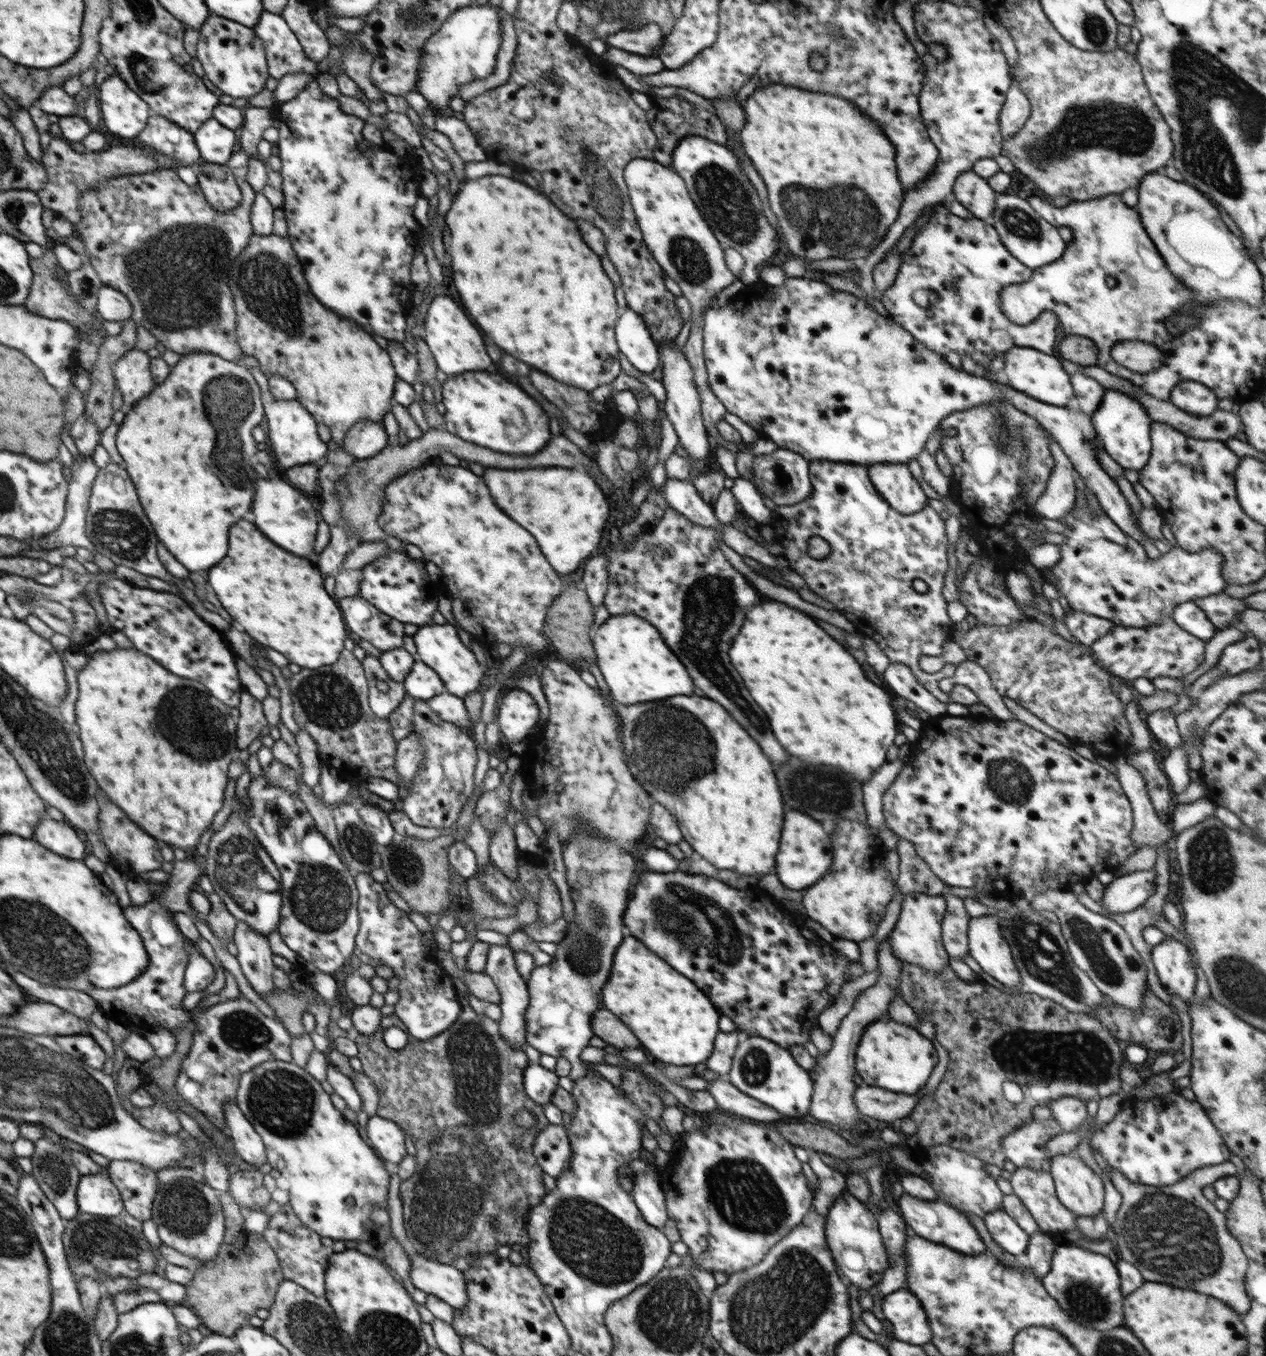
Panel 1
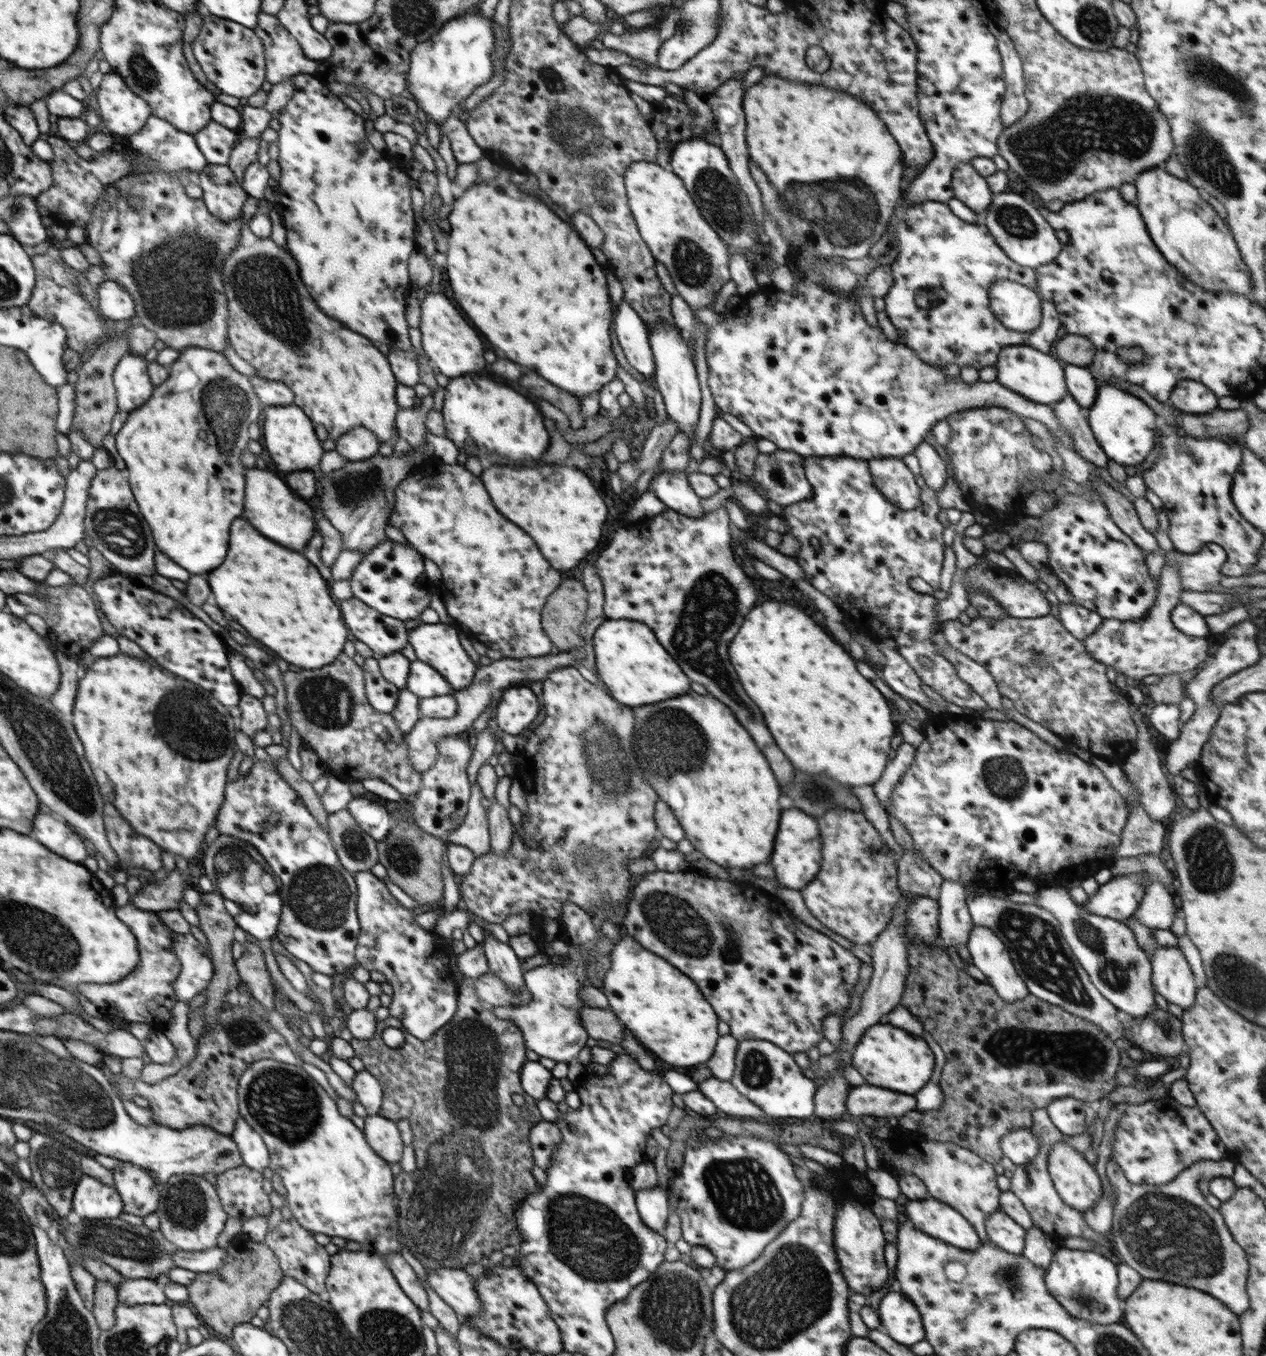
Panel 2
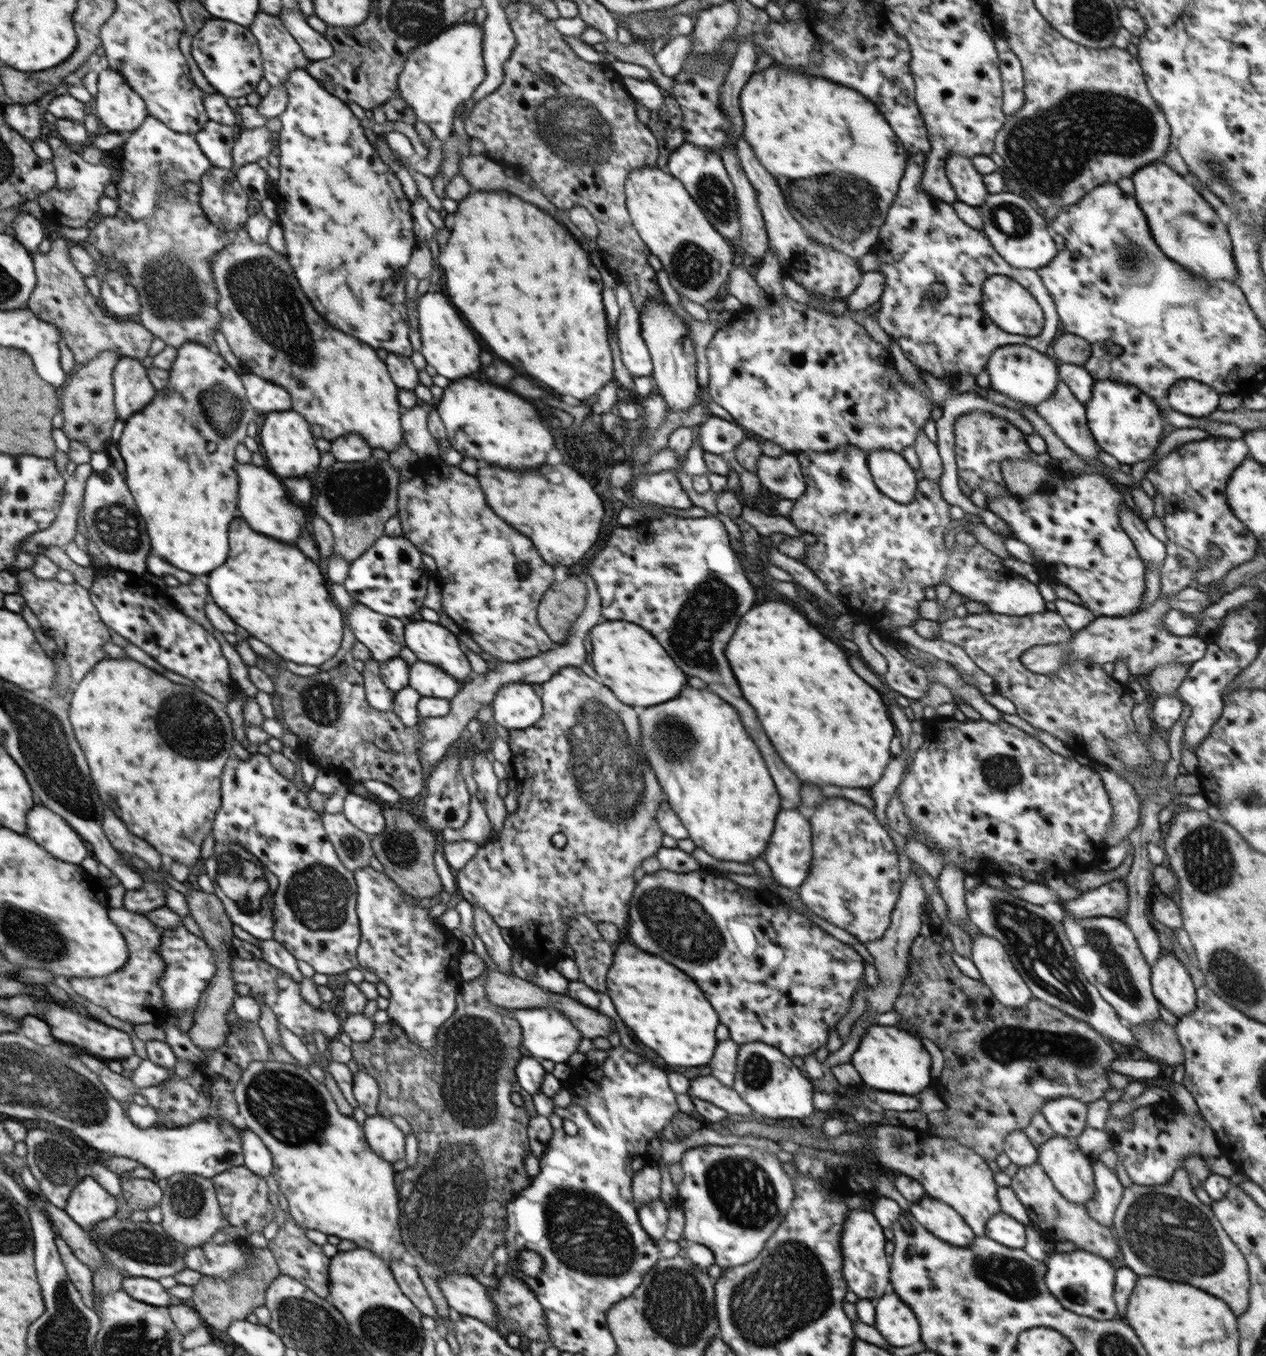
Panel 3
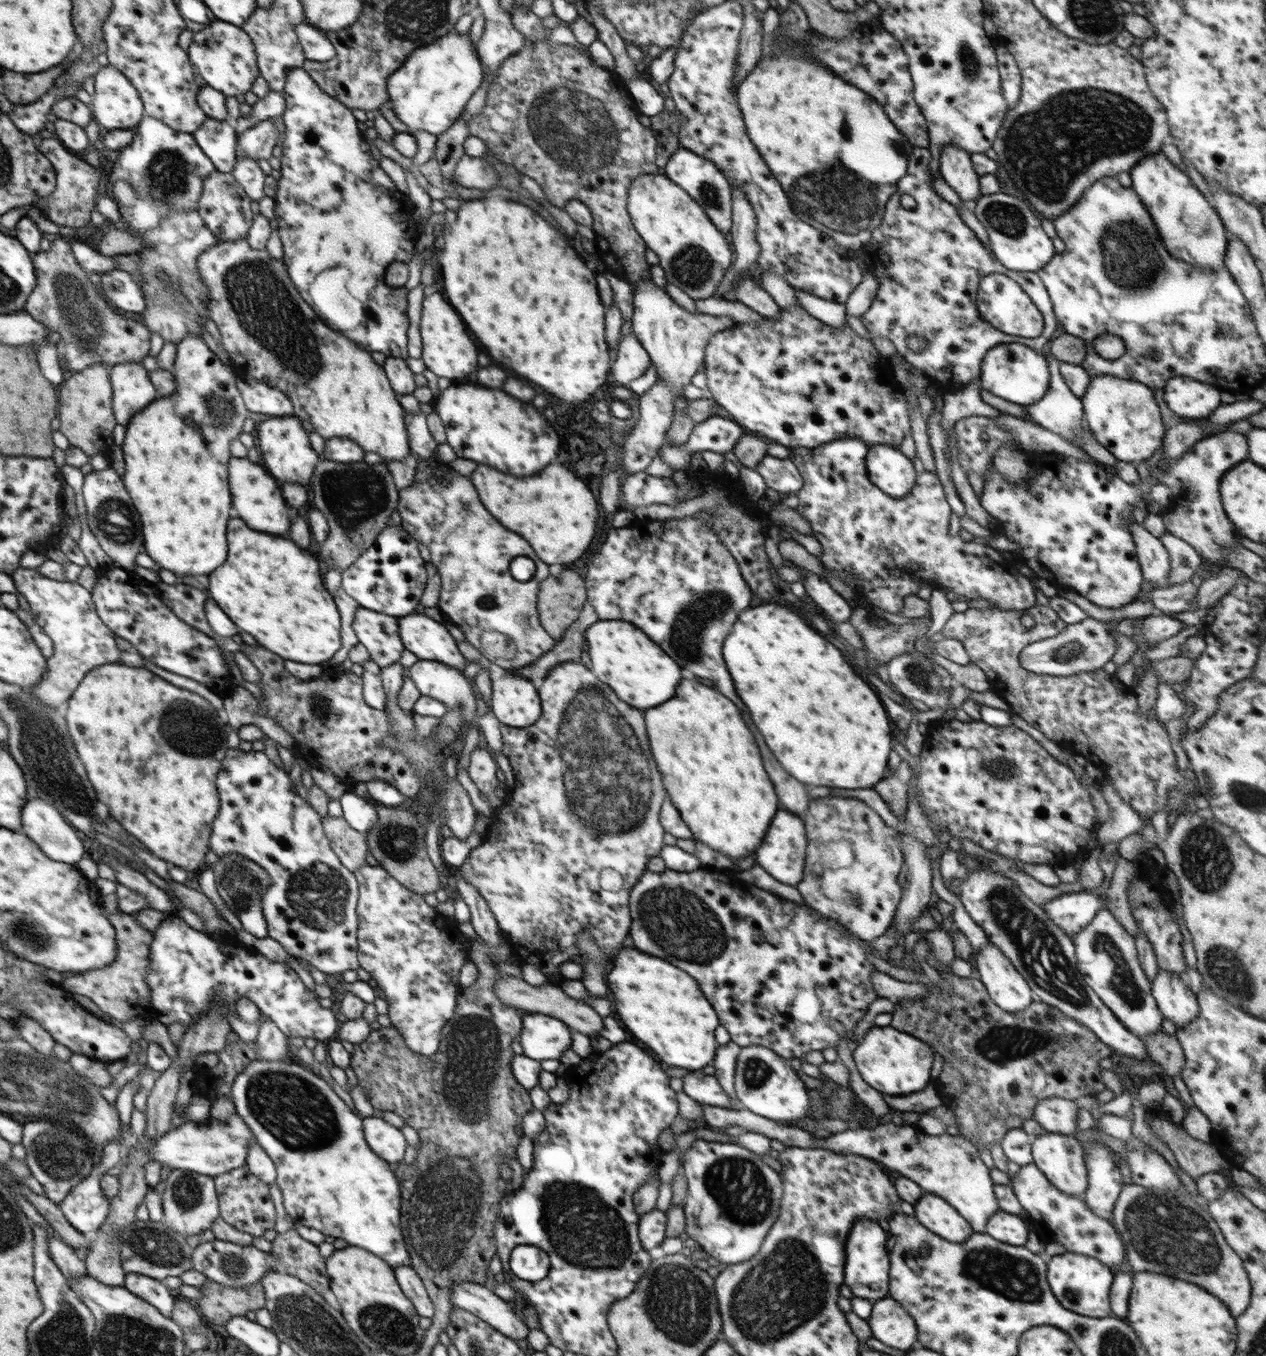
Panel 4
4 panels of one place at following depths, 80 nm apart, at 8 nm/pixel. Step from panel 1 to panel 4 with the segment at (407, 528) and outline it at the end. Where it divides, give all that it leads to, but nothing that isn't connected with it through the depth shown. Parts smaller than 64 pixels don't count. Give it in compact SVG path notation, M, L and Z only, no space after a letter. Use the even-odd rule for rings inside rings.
M443 462L435 467L435 475L432 480L414 482L410 486L399 491L397 510L401 516L401 526L417 542L422 542L429 547L431 563L436 566L438 574L441 575L441 588L438 609L445 619L454 624L464 632L468 642L484 653L480 636L482 632L496 630L511 638L517 646L515 658L502 662L506 670L520 670L524 666L530 666L531 662L538 660L541 654L553 649L555 640L542 628L539 621L537 609L538 593L540 583L548 578L548 566L540 562L534 554L534 550L528 546L524 538L518 534L506 530L500 522L488 514L488 510L482 506L476 488L472 486L469 477L460 475L452 470L448 464ZM518 556L528 556L536 562L536 574L526 582L520 582L512 578L510 562Z

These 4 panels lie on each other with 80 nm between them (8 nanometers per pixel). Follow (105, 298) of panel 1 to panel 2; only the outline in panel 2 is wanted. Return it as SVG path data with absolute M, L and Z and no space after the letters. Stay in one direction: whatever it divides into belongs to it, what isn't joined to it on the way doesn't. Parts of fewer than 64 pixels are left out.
M106 280L99 285L98 304L109 321L127 323L135 320L135 302L129 292L117 282Z

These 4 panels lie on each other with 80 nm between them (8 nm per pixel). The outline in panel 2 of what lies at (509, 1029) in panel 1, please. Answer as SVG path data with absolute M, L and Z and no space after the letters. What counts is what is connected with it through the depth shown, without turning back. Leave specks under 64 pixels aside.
M487 929L482 943L489 972L495 974L510 990L521 990L525 986L521 961L509 944L499 942Z

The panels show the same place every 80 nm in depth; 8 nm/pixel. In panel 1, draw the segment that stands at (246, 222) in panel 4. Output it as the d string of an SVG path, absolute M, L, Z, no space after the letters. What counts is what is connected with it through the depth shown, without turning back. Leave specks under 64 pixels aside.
M202 164L196 173L198 185L212 209L230 212L242 204L242 192L228 164Z

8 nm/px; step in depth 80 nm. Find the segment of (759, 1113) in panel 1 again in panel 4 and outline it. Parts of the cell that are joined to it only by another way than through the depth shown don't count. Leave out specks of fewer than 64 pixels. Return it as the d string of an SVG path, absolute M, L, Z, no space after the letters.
M700 1071L682 1072L683 1091L700 1105L710 1105L728 1109L731 1096L720 1086L714 1075Z

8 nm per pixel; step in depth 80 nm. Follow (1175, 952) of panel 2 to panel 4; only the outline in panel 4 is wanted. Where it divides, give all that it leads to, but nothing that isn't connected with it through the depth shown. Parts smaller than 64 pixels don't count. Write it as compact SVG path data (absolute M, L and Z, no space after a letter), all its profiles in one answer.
M1159 968L1151 982L1151 993L1163 1016L1172 1020L1177 1028L1199 1015L1197 996L1179 974Z

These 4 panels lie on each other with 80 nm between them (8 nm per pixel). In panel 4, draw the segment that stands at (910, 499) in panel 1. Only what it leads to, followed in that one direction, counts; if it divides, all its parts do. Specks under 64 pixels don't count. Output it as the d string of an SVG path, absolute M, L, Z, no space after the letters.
M869 446L865 464L869 479L892 498L904 498L917 480L913 462L896 447Z

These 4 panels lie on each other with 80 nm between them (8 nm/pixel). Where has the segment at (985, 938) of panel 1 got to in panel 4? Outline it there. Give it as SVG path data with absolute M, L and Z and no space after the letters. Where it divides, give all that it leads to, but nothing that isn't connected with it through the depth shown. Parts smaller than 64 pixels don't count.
M992 943L975 954L977 972L990 998L1009 1013L1020 1013L1036 1000L1035 994L1012 961Z

